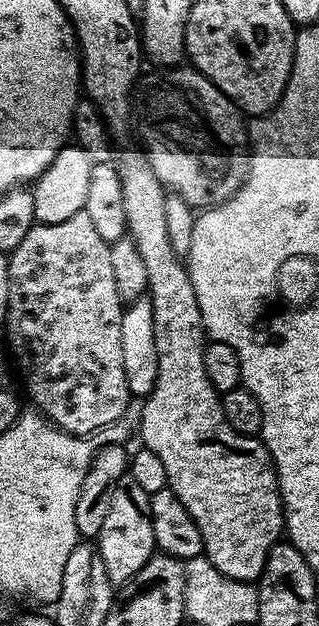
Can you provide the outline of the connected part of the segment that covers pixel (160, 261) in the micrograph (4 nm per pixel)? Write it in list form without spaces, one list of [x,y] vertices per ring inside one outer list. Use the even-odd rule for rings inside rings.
[[[140,147],[138,148],[127,149],[118,160],[115,160],[115,167],[119,178],[123,182],[123,210],[127,214],[127,232],[135,244],[139,246],[139,254],[142,255],[143,262],[147,265],[147,282],[149,283],[147,295],[152,300],[153,309],[155,310],[155,346],[159,354],[159,374],[155,378],[155,386],[151,390],[151,394],[144,397],[142,403],[145,405],[141,408],[140,443],[144,447],[151,449],[155,454],[159,454],[159,458],[163,461],[163,467],[167,469],[167,478],[169,479],[168,488],[179,498],[179,502],[183,502],[187,514],[191,514],[191,518],[195,518],[195,526],[199,526],[199,534],[203,538],[203,546],[205,547],[203,555],[224,576],[235,578],[236,580],[257,582],[261,579],[261,571],[265,569],[267,554],[279,543],[285,532],[285,506],[281,502],[281,491],[277,485],[277,471],[273,465],[273,455],[266,450],[258,437],[239,434],[239,430],[235,430],[235,426],[231,426],[231,422],[227,422],[227,418],[223,418],[221,397],[211,386],[211,382],[207,378],[207,370],[203,370],[203,354],[205,353],[207,343],[207,333],[205,331],[205,323],[203,322],[203,314],[199,310],[199,298],[195,298],[195,286],[189,277],[186,261],[177,255],[175,238],[169,233],[169,227],[167,226],[167,206],[165,205],[167,190],[159,182],[159,178],[155,178],[155,170],[151,170],[151,162],[148,155]]]

